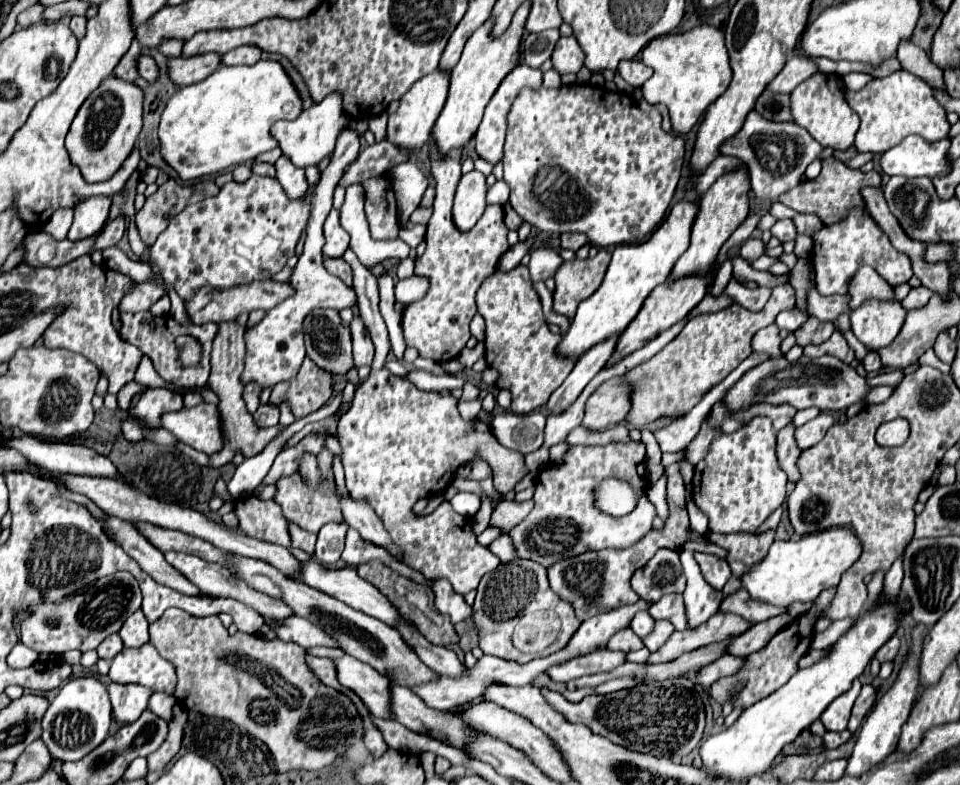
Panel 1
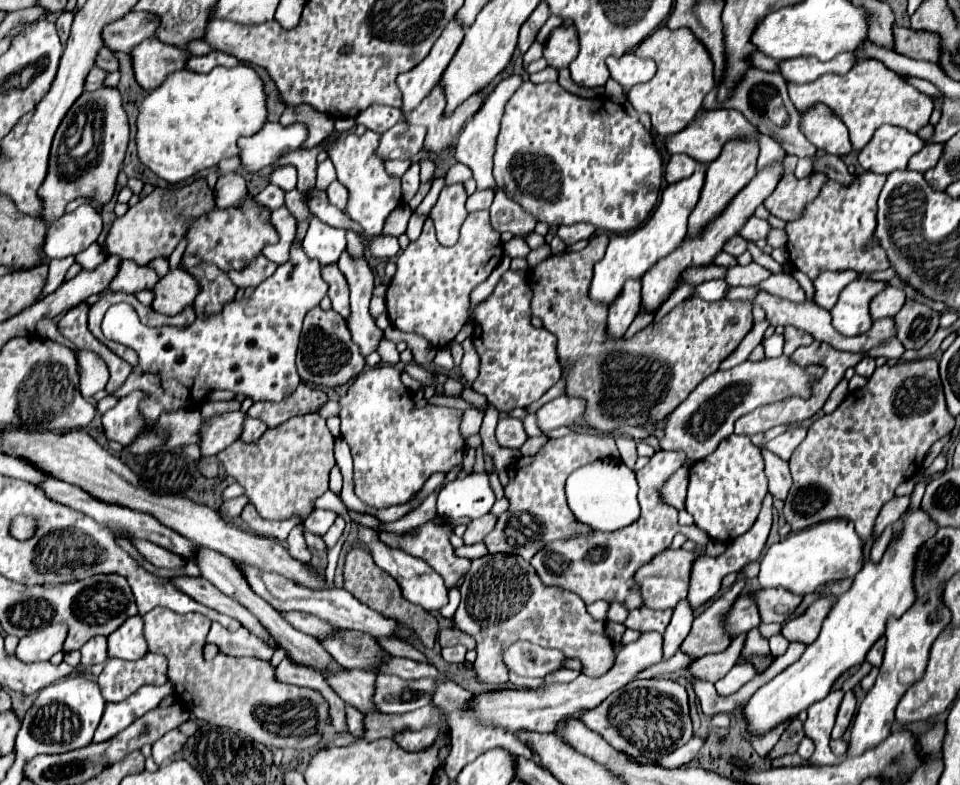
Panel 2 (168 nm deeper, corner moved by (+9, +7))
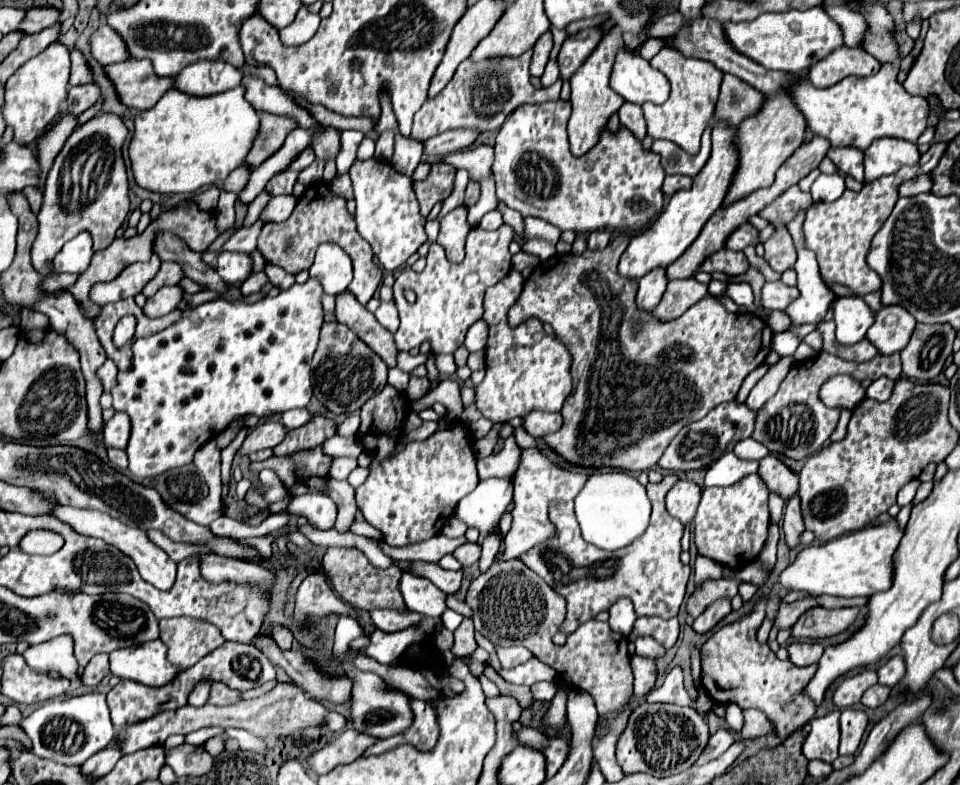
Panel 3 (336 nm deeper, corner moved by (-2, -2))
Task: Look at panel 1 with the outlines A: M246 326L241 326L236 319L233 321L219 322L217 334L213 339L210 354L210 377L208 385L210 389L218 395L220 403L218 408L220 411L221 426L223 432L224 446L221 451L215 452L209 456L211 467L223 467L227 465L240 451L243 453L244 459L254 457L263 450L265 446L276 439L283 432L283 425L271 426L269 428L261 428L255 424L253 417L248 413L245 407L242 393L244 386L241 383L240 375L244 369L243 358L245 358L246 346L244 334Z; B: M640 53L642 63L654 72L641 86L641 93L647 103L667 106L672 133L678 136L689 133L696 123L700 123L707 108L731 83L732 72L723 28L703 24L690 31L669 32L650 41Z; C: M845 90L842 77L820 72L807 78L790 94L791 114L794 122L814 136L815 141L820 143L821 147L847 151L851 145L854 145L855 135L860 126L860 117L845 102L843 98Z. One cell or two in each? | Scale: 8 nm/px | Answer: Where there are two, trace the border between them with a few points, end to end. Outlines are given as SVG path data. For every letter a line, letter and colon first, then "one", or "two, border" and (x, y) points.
A: one
B: one
C: one

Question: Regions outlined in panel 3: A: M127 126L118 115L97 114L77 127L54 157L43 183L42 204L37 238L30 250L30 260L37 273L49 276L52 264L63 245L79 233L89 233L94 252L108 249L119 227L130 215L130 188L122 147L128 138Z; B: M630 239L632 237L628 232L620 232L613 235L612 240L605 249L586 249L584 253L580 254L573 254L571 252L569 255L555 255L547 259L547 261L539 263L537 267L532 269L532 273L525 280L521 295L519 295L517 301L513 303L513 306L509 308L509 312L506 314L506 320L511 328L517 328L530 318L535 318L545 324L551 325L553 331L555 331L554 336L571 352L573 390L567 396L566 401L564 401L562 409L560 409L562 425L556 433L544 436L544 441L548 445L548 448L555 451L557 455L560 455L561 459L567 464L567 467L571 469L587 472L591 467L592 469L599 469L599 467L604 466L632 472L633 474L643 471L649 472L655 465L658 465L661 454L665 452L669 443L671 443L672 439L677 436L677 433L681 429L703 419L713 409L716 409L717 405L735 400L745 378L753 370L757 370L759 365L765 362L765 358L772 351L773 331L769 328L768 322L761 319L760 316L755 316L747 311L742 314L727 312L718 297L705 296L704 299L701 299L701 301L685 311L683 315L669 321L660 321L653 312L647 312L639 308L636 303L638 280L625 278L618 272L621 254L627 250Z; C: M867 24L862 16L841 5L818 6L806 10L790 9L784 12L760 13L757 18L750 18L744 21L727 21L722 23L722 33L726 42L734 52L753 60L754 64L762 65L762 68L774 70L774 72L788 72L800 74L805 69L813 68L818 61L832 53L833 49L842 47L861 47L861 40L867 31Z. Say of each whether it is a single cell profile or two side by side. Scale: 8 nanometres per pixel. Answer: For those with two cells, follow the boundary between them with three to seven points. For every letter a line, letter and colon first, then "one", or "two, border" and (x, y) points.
A: one
B: one
C: two, border (822, 6), (821, 8), (840, 28), (844, 43)

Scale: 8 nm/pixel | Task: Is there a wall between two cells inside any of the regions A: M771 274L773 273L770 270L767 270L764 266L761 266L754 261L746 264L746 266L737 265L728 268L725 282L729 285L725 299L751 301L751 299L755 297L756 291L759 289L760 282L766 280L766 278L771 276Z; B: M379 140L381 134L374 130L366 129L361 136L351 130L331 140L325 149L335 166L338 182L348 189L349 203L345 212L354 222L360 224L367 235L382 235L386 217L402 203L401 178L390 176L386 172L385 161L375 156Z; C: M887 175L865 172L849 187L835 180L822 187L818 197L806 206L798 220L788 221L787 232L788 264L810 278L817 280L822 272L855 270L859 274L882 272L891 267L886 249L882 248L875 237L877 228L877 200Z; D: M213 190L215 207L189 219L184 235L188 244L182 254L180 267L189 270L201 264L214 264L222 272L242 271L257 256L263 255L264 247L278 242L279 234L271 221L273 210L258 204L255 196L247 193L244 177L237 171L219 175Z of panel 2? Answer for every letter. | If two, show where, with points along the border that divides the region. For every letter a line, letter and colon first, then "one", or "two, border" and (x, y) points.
A: two, border (729, 285), (744, 286), (758, 287)
B: one
C: one
D: two, border (247, 193), (237, 205), (229, 205), (227, 207), (215, 206)

